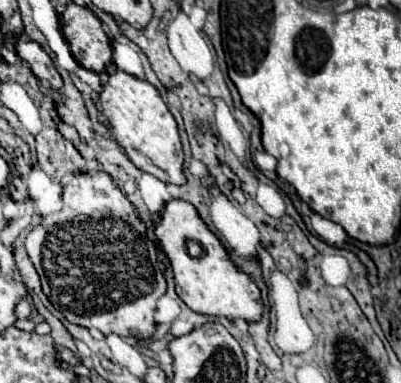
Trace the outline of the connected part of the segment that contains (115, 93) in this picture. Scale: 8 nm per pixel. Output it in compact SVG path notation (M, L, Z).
M116 69L108 75L106 83L102 83L102 91L96 95L94 105L98 107L102 119L108 121L108 129L118 147L140 171L152 173L164 183L186 183L186 177L182 173L184 153L176 121L154 85L150 85L146 79L138 79L126 71Z

